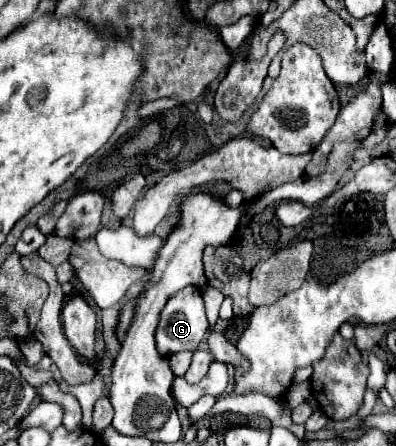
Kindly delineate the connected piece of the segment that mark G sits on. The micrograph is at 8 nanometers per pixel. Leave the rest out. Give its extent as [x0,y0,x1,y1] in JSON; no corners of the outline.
[156,287,208,357]

